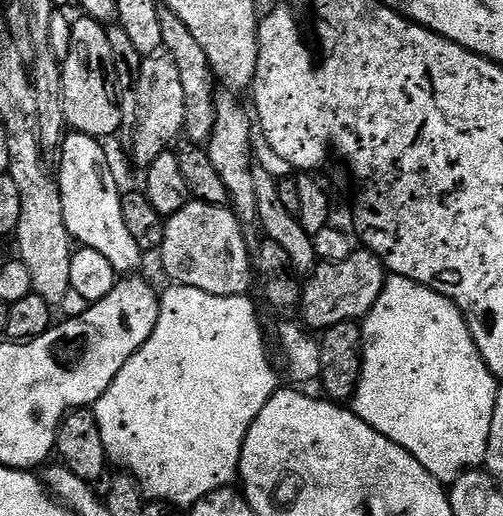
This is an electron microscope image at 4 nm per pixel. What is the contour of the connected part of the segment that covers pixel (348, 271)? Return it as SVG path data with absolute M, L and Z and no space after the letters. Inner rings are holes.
M365 247L359 248L340 263L323 261L315 265L302 286L301 324L307 330L325 331L336 323L365 318L380 297L387 276L388 270L380 258Z

